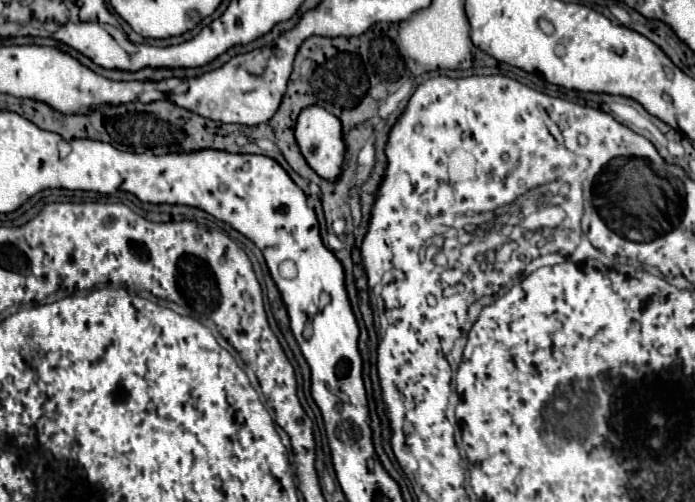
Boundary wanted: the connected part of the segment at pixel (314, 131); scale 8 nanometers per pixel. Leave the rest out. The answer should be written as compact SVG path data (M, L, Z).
M308 107L306 111L302 111L298 125L296 125L296 141L300 145L302 155L306 157L308 165L324 179L334 181L340 175L342 169L342 159L344 159L344 141L342 141L342 125L340 119L334 117L332 113L328 113L322 107Z

